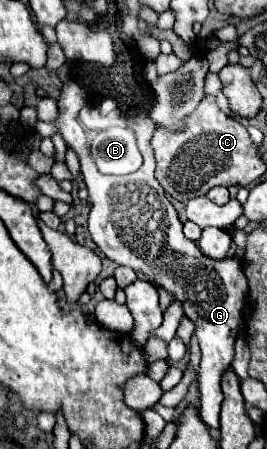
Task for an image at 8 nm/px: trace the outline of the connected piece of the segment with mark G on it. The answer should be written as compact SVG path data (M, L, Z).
M64 81L60 87L58 99L58 119L53 123L37 121L36 131L41 138L51 138L60 133L74 149L82 165L82 177L88 183L90 193L90 215L88 215L88 231L98 245L98 249L114 263L134 269L142 273L150 283L156 283L164 289L172 299L180 301L184 315L194 323L196 337L202 349L202 363L198 369L198 393L200 393L200 417L202 421L218 429L220 427L220 403L222 389L220 379L230 369L234 359L234 339L238 337L238 329L242 321L242 307L248 291L248 283L238 259L210 259L200 251L200 247L186 239L182 233L182 223L178 219L176 209L166 199L164 189L154 177L156 159L150 147L150 139L156 131L156 123L148 115L138 115L128 121L128 127L134 131L136 139L140 139L140 151L144 157L144 165L130 175L110 177L94 167L94 159L90 155L86 143L86 131L78 123L78 113L86 105L88 93L74 81Z

